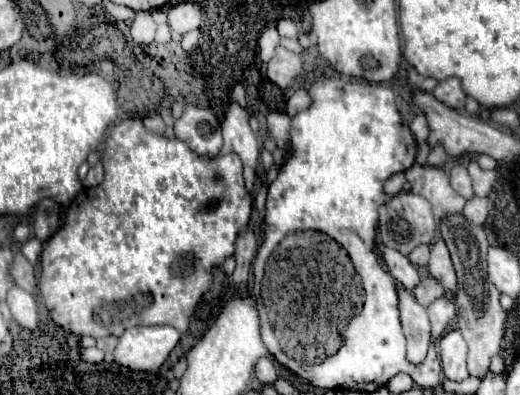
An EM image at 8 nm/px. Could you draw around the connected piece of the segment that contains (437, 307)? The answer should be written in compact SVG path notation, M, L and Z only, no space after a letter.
M440 297L430 305L430 319L432 319L432 329L434 329L434 339L440 337L440 333L444 333L444 329L448 327L448 323L456 317L456 307L450 299Z

